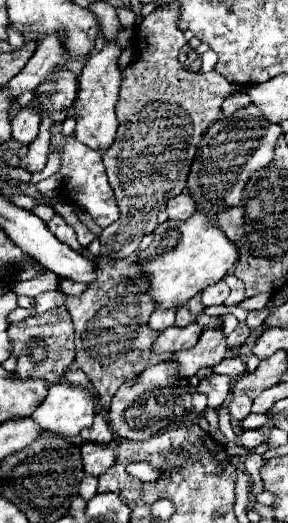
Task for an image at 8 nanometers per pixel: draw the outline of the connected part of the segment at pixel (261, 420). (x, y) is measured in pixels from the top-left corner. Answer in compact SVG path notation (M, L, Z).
M250 413L243 421L241 426L243 429L257 429L264 426L268 422L265 414Z

